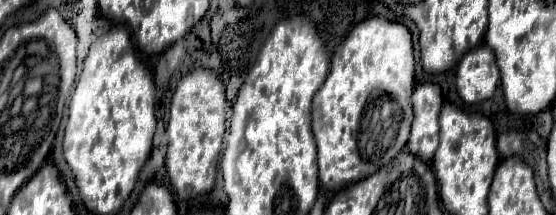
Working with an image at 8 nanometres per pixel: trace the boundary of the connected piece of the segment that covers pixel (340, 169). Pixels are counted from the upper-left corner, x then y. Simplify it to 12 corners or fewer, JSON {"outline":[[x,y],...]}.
{"outline":[[365,18],[313,96],[319,180],[389,164],[413,122],[411,30]]}

